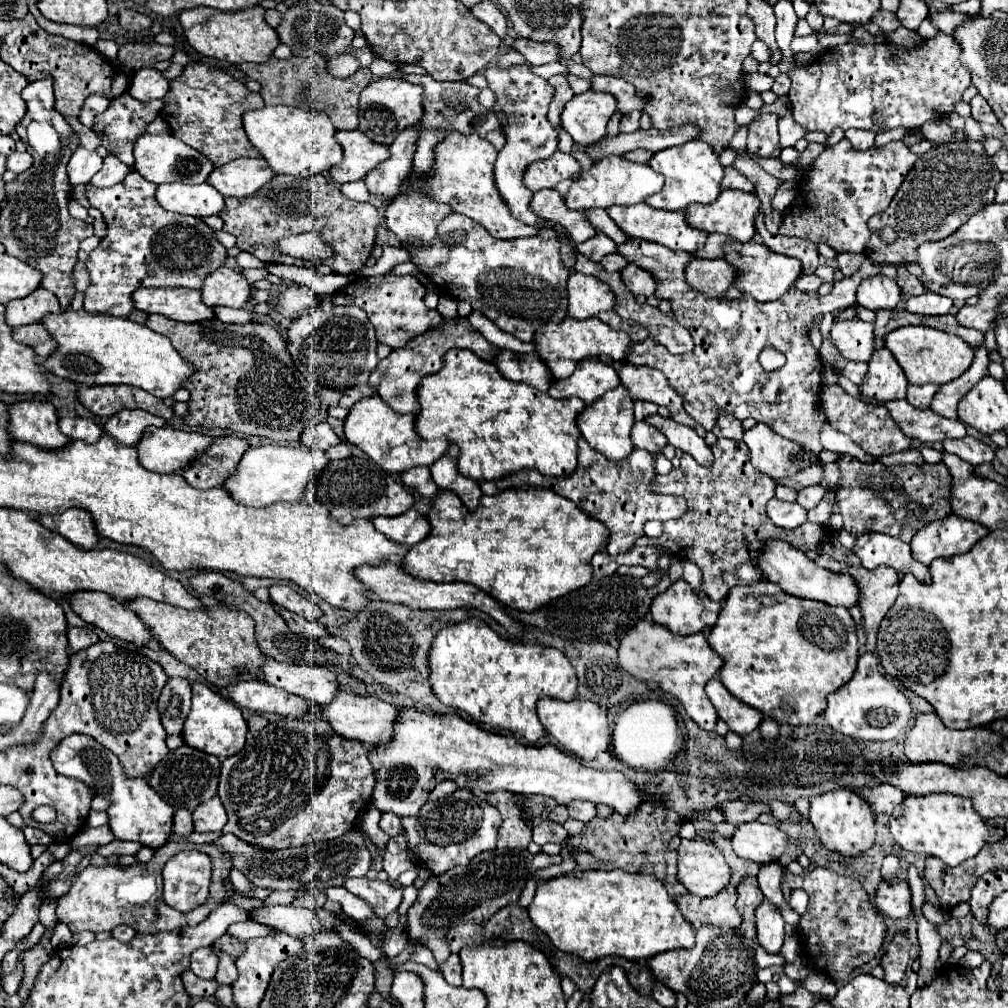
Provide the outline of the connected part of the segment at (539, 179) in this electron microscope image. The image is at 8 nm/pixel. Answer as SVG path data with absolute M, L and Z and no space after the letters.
M561 150L553 154L553 158L545 158L541 162L531 162L523 174L523 182L529 190L537 192L543 188L553 188L563 178L575 178L581 172L579 162Z

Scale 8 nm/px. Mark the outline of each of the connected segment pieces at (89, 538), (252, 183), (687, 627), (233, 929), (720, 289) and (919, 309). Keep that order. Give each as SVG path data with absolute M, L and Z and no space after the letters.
M71 508L71 510L65 510L61 514L39 516L39 522L43 522L45 528L61 534L71 544L75 544L83 550L93 550L99 542L93 518L89 516L87 510Z
M237 158L209 174L207 182L223 196L245 198L273 178L273 170L263 158Z
M685 580L671 584L651 604L651 620L681 636L705 632L701 612L703 604Z
M245 920L245 922L237 922L233 926L229 926L229 934L241 938L241 940L247 940L247 938L257 938L257 936L265 936L269 932L275 932L277 928L271 928L271 926L263 926L263 924L257 924L253 920Z
M723 258L715 260L691 260L685 266L685 278L689 286L701 294L721 296L733 282L733 266Z
M923 292L917 298L909 298L905 302L905 308L913 314L923 314L923 316L939 316L939 314L949 314L949 308L953 306L951 298L933 294L933 292Z

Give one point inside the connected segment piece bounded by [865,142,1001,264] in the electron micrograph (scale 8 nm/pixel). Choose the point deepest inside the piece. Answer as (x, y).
(947, 185)

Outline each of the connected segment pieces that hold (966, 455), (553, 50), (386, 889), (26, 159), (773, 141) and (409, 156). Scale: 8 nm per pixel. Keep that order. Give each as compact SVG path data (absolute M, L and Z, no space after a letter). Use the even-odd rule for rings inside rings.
M965 436L961 440L945 440L943 448L945 448L945 452L959 456L961 460L965 460L973 466L991 462L995 458L993 448L983 444L979 438L973 438L973 436Z
M517 38L511 48L519 54L525 56L529 66L541 66L541 64L549 64L559 58L559 50L553 44L541 44L541 42L533 42L533 40L525 40L525 38Z
M351 878L351 880L345 882L345 888L349 892L361 896L365 902L369 902L379 918L385 918L387 914L395 912L399 908L401 900L403 900L401 888L395 888L389 882L367 880L367 878Z
M13 152L13 154L7 158L7 170L15 172L15 174L25 172L31 164L33 164L33 158L31 158L27 152Z
M759 114L749 124L749 144L747 150L763 158L777 158L781 152L779 132L777 132L777 114Z
M413 124L401 130L401 134L389 146L391 156L385 162L381 162L381 166L377 166L365 176L365 184L371 196L383 198L383 200L397 196L399 184L407 178L413 166L411 162L413 162L415 142L419 138L419 132L421 132L421 124Z

